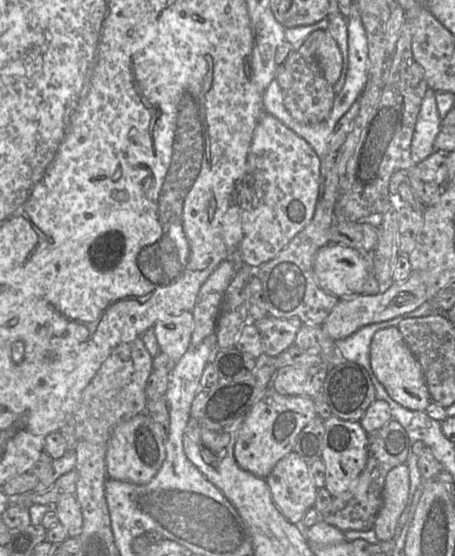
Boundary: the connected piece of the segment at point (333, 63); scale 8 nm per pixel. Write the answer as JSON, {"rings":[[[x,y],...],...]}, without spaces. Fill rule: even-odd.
{"rings":[[[315,30],[308,39],[316,40],[315,56],[325,79],[335,84],[342,71],[343,58],[334,38],[327,30]]]}

